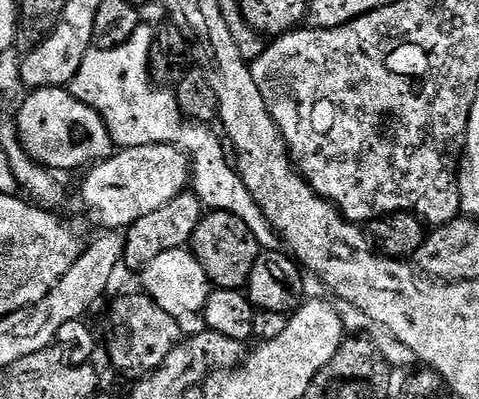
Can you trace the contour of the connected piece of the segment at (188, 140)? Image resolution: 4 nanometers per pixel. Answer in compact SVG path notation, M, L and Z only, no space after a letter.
M139 24L125 42L112 49L89 49L86 59L82 59L82 67L78 67L78 75L74 75L70 92L102 115L113 146L133 149L146 145L175 145L183 149L190 162L191 192L200 198L205 210L217 209L238 215L238 219L254 231L254 239L258 239L261 250L279 250L282 242L266 215L262 215L258 203L254 203L250 191L246 191L246 183L242 183L235 164L230 160L221 134L217 130L216 134L208 125L197 125L187 120L178 107L175 92L154 84L152 74L148 72L150 32L146 25Z

